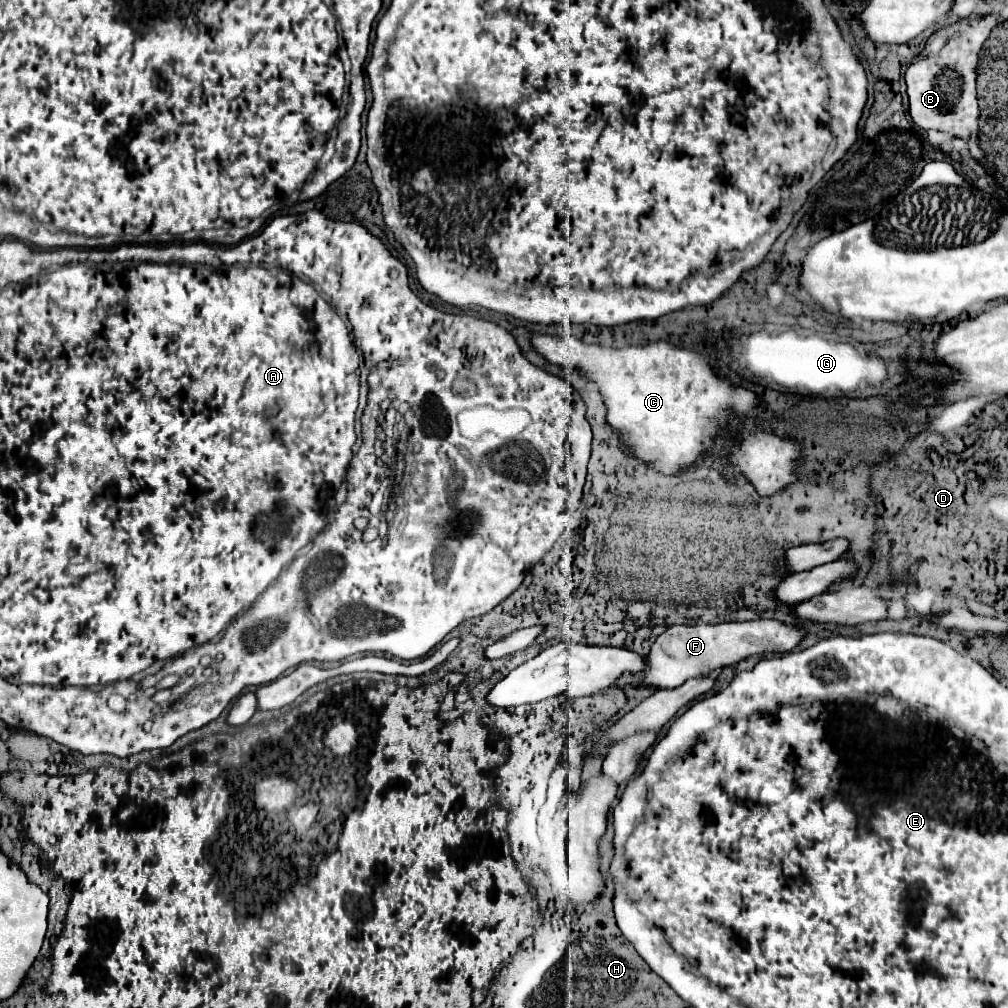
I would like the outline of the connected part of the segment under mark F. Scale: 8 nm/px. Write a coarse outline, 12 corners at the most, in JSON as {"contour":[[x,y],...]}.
{"contour":[[773,619],[673,625],[619,689],[675,689],[803,631]]}

